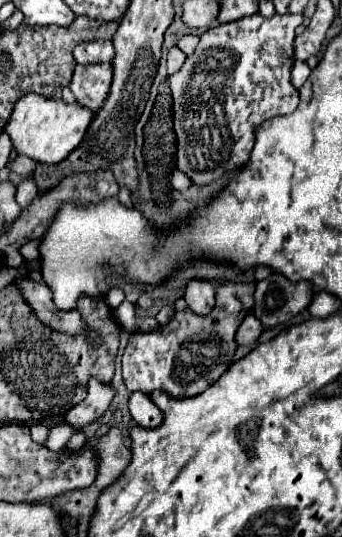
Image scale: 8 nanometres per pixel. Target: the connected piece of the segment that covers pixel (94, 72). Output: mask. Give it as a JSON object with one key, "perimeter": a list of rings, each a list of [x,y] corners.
{"perimeter":[[[103,62],[93,66],[75,66],[73,80],[69,86],[79,104],[97,112],[109,96],[111,80],[113,80],[113,68],[109,62]]]}

